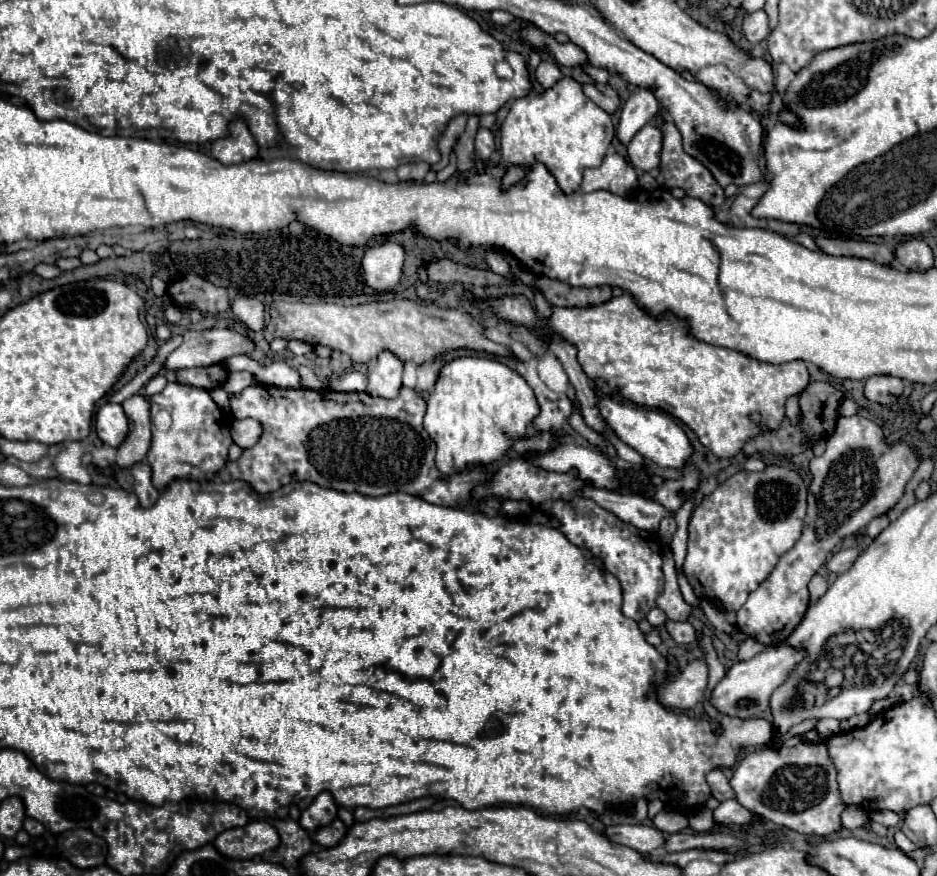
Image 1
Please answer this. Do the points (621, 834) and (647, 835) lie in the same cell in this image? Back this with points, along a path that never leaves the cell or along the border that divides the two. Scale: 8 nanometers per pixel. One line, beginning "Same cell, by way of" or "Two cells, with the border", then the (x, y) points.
Same cell, by way of (634, 835)

